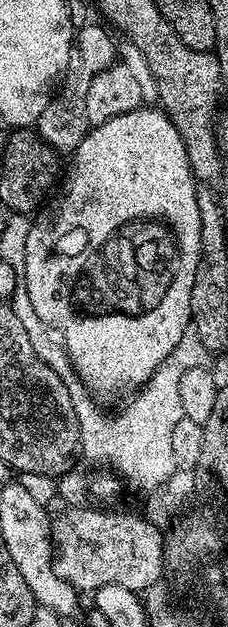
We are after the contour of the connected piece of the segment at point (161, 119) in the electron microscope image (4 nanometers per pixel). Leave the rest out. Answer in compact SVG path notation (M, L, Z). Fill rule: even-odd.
M144 105L129 113L121 113L104 123L94 124L81 141L81 145L77 145L70 159L71 168L68 171L66 168L65 178L57 194L31 219L31 228L25 241L23 283L27 287L29 301L33 301L37 317L41 317L44 327L54 333L63 344L67 356L71 358L71 366L75 368L82 383L99 397L111 395L114 391L131 393L147 383L149 377L153 377L161 361L165 361L165 357L173 353L177 341L181 341L181 337L191 327L189 293L193 293L193 273L197 273L197 261L201 253L201 213L197 213L195 192L197 180L191 174L189 157L185 153L181 133L177 133L177 129L162 110L151 105Z

